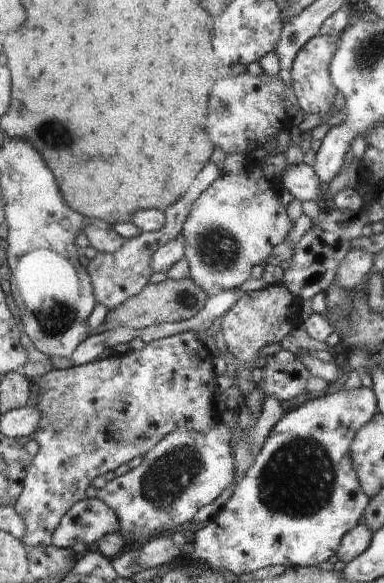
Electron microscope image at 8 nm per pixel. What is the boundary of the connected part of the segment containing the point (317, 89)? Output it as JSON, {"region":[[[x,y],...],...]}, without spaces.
{"region":[[[316,34],[297,53],[291,67],[291,87],[304,113],[316,113],[325,119],[331,114],[334,97],[339,92],[329,76],[329,63],[339,48],[340,36]]]}

